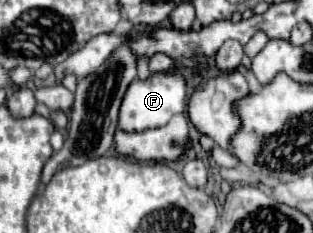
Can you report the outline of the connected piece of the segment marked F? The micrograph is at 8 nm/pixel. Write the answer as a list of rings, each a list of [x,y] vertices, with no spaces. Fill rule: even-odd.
[[[178,71],[150,75],[146,81],[136,79],[130,83],[130,87],[122,99],[118,127],[122,131],[128,131],[128,133],[164,127],[172,119],[172,115],[184,113],[186,105],[188,105],[188,87],[186,87],[184,77]]]

